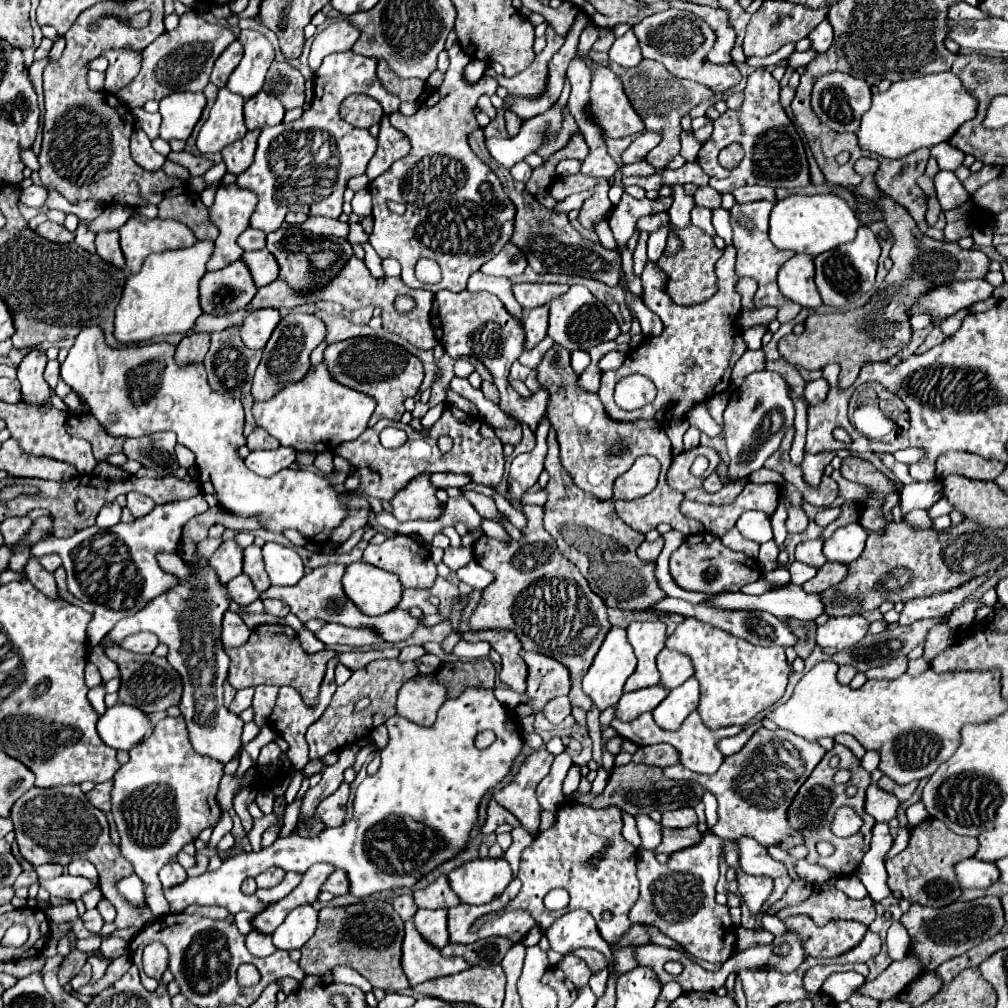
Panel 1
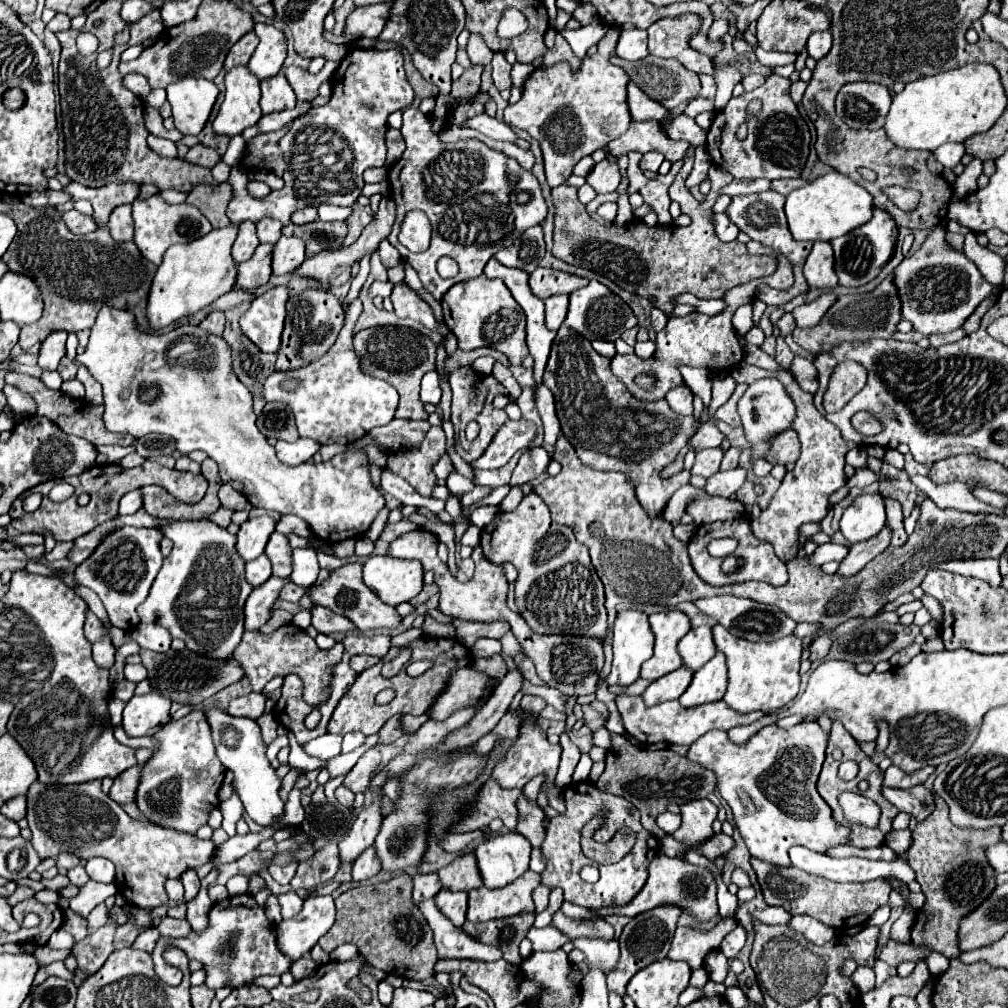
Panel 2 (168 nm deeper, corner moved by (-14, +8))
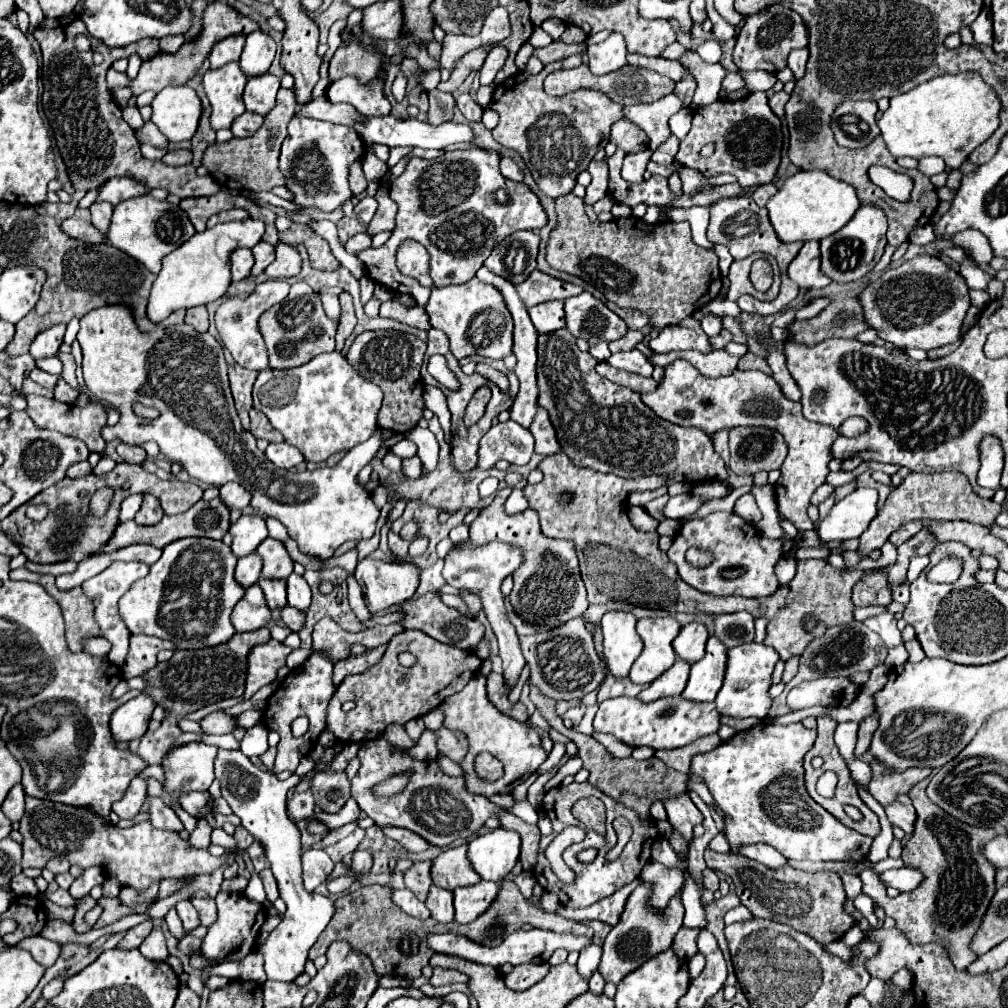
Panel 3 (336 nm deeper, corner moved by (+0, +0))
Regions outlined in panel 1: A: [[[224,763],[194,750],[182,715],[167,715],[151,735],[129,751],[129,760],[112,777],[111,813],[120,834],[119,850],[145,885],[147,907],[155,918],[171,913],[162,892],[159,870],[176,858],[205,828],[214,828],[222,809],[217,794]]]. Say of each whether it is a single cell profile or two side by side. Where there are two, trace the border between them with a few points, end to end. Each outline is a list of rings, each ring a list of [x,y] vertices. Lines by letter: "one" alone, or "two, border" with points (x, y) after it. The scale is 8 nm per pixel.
A: one

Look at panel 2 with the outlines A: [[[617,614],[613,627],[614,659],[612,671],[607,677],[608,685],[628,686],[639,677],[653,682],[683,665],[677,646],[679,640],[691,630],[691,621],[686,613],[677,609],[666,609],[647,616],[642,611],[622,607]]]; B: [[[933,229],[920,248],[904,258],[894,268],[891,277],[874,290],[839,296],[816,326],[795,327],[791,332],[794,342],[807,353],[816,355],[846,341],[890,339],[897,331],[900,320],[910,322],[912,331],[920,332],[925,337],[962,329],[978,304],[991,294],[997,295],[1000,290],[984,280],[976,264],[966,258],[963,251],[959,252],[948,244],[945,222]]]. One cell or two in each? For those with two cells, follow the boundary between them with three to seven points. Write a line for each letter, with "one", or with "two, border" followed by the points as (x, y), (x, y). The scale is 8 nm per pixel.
A: two, border (649, 616), (648, 623), (654, 634), (654, 646), (652, 654), (640, 666), (640, 676)
B: two, border (891, 277), (890, 279), (900, 301), (901, 319)

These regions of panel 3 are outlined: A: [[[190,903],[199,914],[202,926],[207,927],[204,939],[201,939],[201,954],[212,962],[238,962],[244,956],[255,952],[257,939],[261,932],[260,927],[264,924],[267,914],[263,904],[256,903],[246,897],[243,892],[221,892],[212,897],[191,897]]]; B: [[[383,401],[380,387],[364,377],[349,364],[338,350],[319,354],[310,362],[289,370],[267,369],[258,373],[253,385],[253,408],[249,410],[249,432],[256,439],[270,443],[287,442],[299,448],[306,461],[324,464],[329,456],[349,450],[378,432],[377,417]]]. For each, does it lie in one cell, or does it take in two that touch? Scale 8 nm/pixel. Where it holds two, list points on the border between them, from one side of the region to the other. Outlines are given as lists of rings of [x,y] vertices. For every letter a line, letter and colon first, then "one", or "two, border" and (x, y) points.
A: two, border (215, 899), (216, 914), (208, 927)
B: two, border (253, 407), (259, 409), (265, 415), (279, 431), (283, 440)

